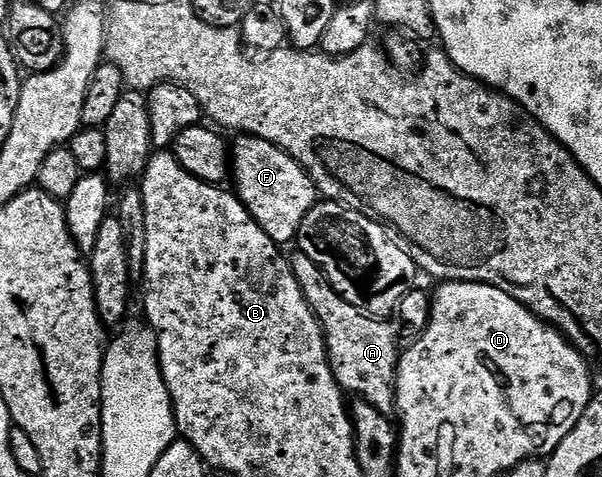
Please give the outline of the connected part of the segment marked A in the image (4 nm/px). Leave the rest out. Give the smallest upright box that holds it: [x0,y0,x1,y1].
[291,252,399,415]

